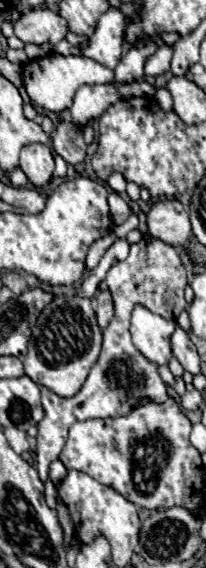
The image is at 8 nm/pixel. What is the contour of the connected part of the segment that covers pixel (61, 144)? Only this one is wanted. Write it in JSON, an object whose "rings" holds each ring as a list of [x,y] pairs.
{"rings":[[[60,123],[52,133],[54,151],[70,165],[82,163],[86,157],[86,143],[82,137],[82,127],[74,123]]]}

